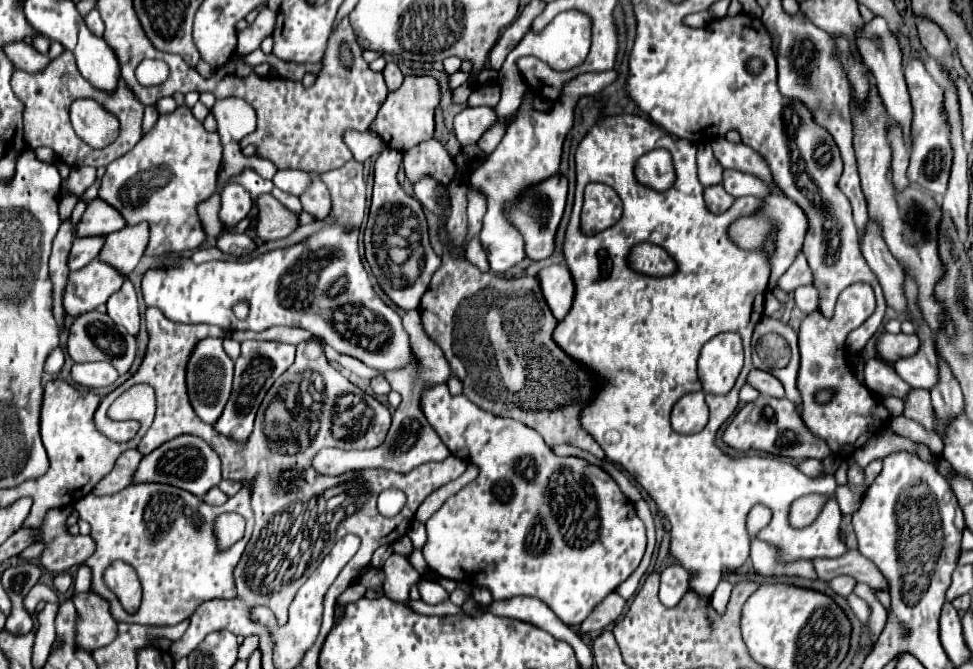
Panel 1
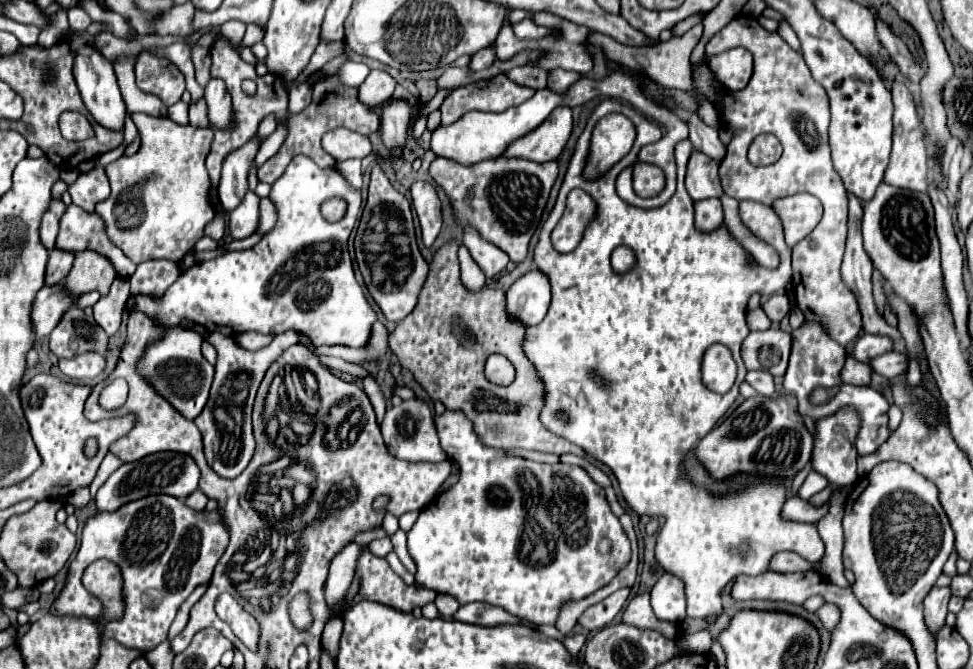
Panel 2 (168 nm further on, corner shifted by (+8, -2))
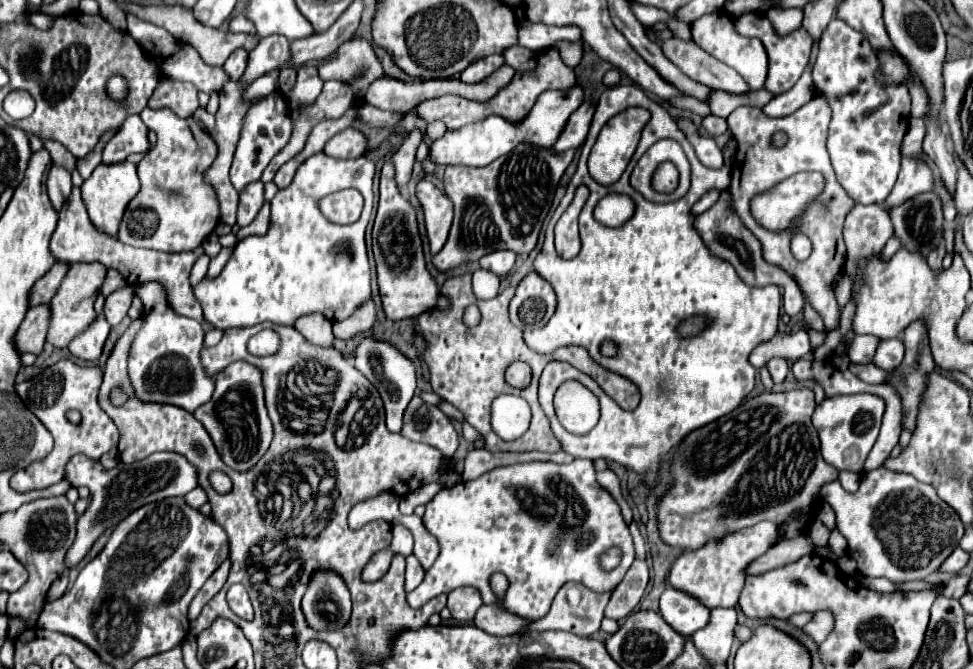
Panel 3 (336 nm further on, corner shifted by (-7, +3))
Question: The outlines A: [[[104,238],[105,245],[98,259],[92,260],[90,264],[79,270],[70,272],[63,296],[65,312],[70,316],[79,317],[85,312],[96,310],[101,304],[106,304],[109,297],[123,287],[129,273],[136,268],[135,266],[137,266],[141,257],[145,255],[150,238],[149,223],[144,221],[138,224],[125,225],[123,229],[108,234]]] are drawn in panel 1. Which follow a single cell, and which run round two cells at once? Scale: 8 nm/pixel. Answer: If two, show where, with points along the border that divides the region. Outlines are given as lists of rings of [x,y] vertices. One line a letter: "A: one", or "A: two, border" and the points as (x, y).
A: two, border (98, 259), (112, 265), (126, 277)

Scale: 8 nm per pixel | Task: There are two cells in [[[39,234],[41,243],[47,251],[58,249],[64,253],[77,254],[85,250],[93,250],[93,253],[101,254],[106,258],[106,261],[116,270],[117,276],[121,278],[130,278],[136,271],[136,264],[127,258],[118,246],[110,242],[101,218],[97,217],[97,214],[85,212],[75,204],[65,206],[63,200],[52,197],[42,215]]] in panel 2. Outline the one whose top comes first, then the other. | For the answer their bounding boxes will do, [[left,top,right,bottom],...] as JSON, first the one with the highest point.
[[39,197,65,251],[54,204,136,278]]

